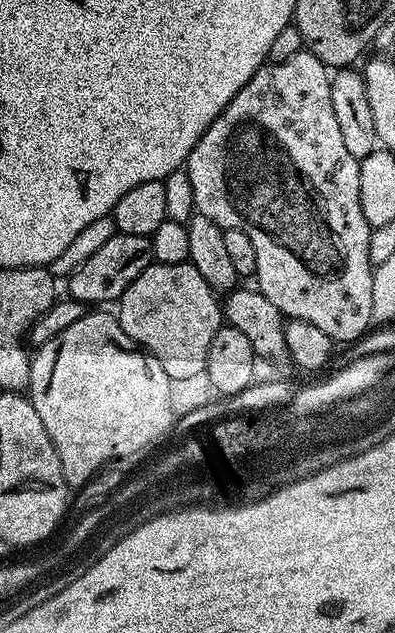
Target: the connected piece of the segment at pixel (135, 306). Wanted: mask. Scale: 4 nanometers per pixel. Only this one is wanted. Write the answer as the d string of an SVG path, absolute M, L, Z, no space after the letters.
M153 262L123 292L117 307L115 317L123 332L163 364L163 372L170 380L205 373L211 340L215 340L215 332L223 324L223 306L192 262Z

